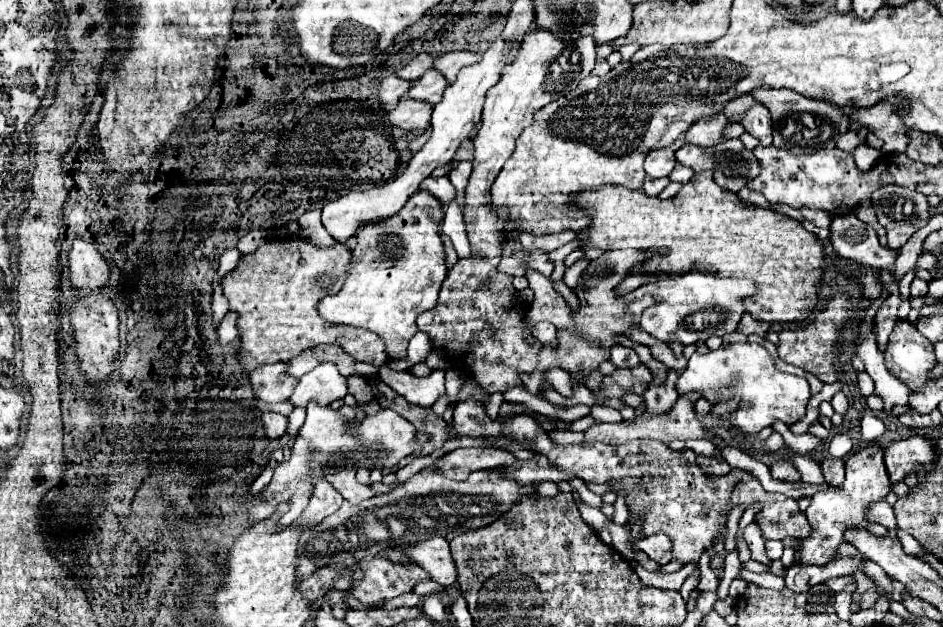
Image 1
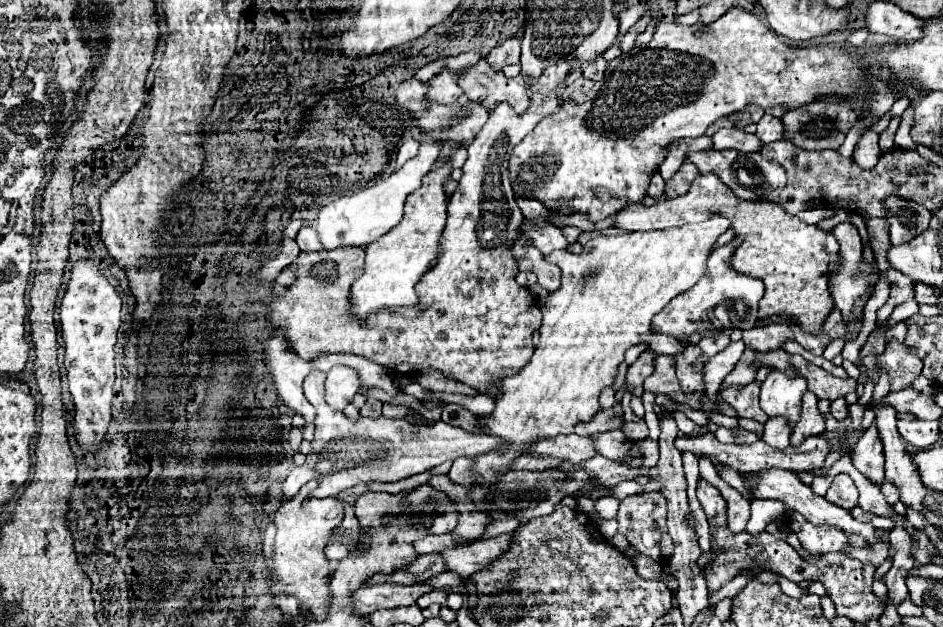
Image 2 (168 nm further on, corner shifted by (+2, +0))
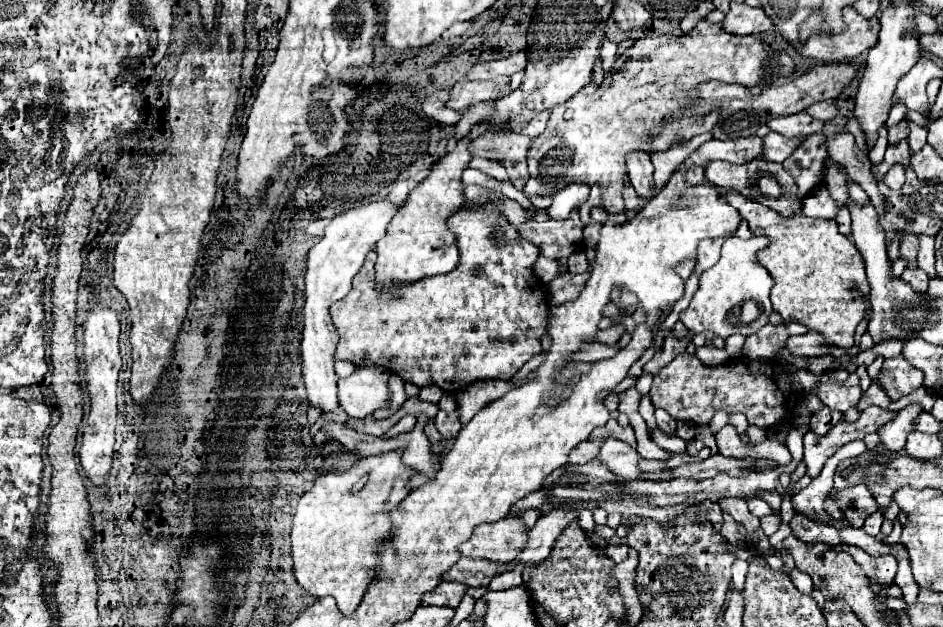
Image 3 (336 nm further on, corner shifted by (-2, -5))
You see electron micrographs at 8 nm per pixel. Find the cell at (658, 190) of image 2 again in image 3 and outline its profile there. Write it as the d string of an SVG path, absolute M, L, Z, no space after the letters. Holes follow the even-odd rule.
M646 152L630 154L626 158L626 168L628 168L630 182L636 188L638 196L642 196L644 200L652 200L652 194L654 194L654 182L652 182L654 166L652 166L650 154L646 154Z

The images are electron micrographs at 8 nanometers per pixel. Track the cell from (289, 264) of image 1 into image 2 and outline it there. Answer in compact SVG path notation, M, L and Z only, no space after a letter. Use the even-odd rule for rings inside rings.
M570 59L570 61L564 61L560 69L556 67L544 69L542 75L528 87L532 93L530 105L522 115L516 115L512 105L508 103L496 103L494 109L490 111L486 125L468 145L468 159L462 167L464 175L458 181L458 187L448 203L448 221L440 241L440 257L436 259L436 265L418 283L418 295L420 295L418 307L376 311L370 315L368 321L360 321L348 313L350 285L356 277L360 277L364 267L362 247L332 249L332 251L322 249L316 253L300 253L292 261L292 267L296 267L296 279L292 281L290 287L282 287L272 295L268 303L266 321L272 329L278 329L284 333L290 349L298 357L314 359L324 353L352 353L352 355L368 357L376 361L378 365L386 367L388 371L396 371L404 375L416 375L428 367L434 367L440 373L444 373L448 379L462 381L474 387L478 393L484 393L490 397L498 397L502 393L502 385L500 385L502 379L508 375L514 375L518 369L522 369L530 361L534 353L532 333L542 323L540 305L528 293L526 287L520 287L514 281L518 275L518 265L512 259L510 249L520 235L520 223L524 215L510 187L508 159L510 159L512 147L520 143L526 135L530 135L532 129L544 117L552 115L560 107L562 103L560 95L570 81L570 71L574 63L576 61Z

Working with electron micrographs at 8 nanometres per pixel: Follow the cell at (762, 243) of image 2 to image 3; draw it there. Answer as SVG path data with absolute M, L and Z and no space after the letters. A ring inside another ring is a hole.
M722 192L736 206L742 220L748 222L754 236L770 238L770 246L758 252L758 262L774 278L772 306L784 322L800 322L820 332L838 348L854 346L856 326L862 322L868 298L868 280L862 270L864 258L856 246L838 232L834 220L814 220L804 214L782 218L760 202L748 200L736 192Z

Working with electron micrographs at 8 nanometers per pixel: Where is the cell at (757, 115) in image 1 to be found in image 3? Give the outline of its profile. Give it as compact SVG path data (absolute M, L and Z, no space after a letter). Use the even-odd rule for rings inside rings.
M798 112L794 116L786 116L786 118L776 118L772 122L768 122L770 130L794 138L794 136L810 136L810 134L820 134L824 122L812 118L806 112Z

